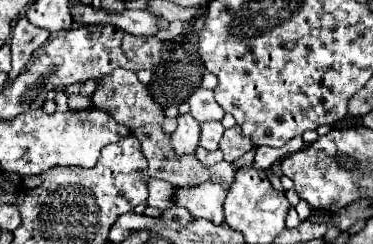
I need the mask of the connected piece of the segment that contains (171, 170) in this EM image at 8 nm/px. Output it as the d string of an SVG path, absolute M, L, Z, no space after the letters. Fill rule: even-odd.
M115 68L107 80L99 80L95 92L93 92L93 106L97 110L107 112L113 120L119 120L119 124L127 124L131 128L131 134L141 140L141 148L145 158L149 160L149 176L151 178L161 178L171 182L175 188L183 186L193 186L193 184L203 184L203 182L219 182L223 188L231 188L235 182L235 164L231 162L217 162L215 166L205 166L199 162L195 154L187 156L175 156L175 150L171 148L171 134L163 132L163 122L165 122L165 112L163 108L151 98L149 90L145 84L141 84L135 76L135 72L127 72L125 68Z

